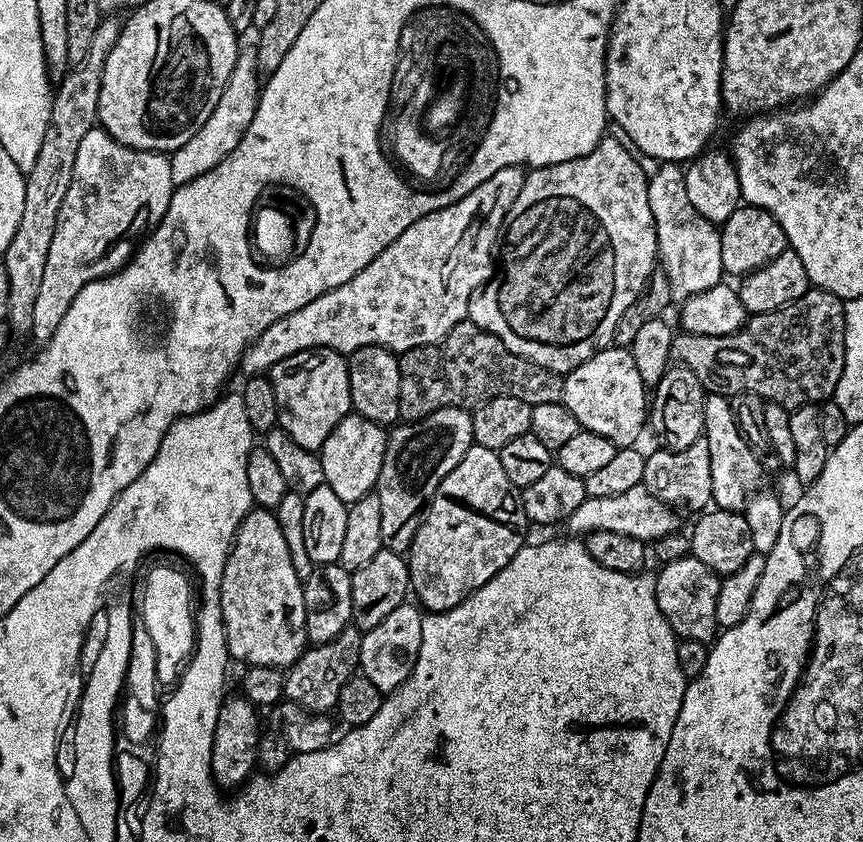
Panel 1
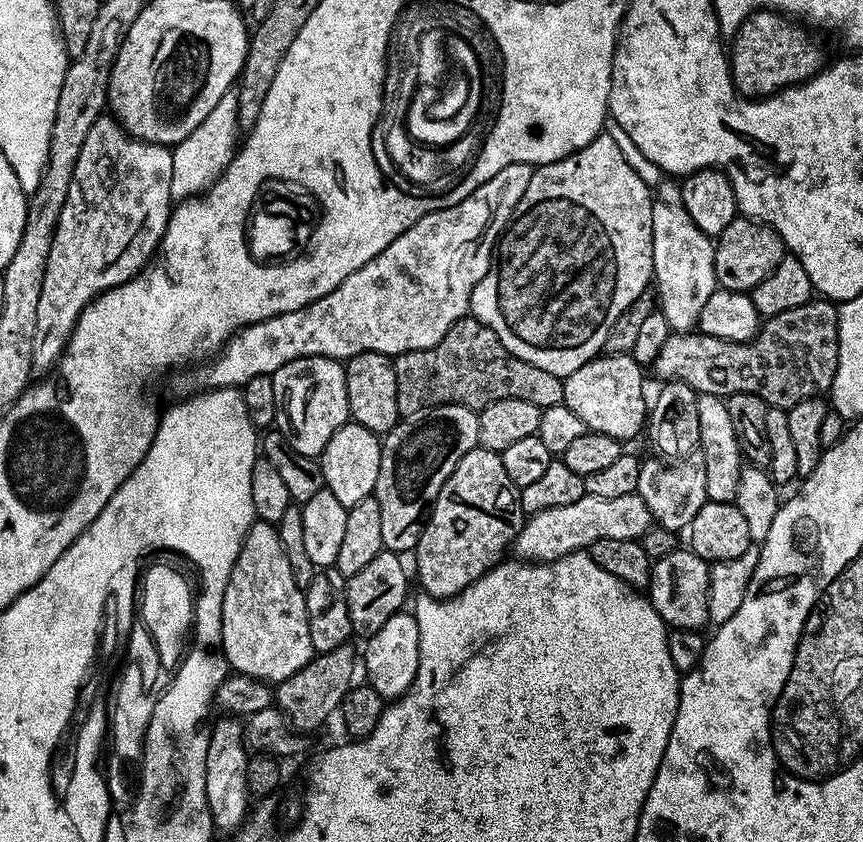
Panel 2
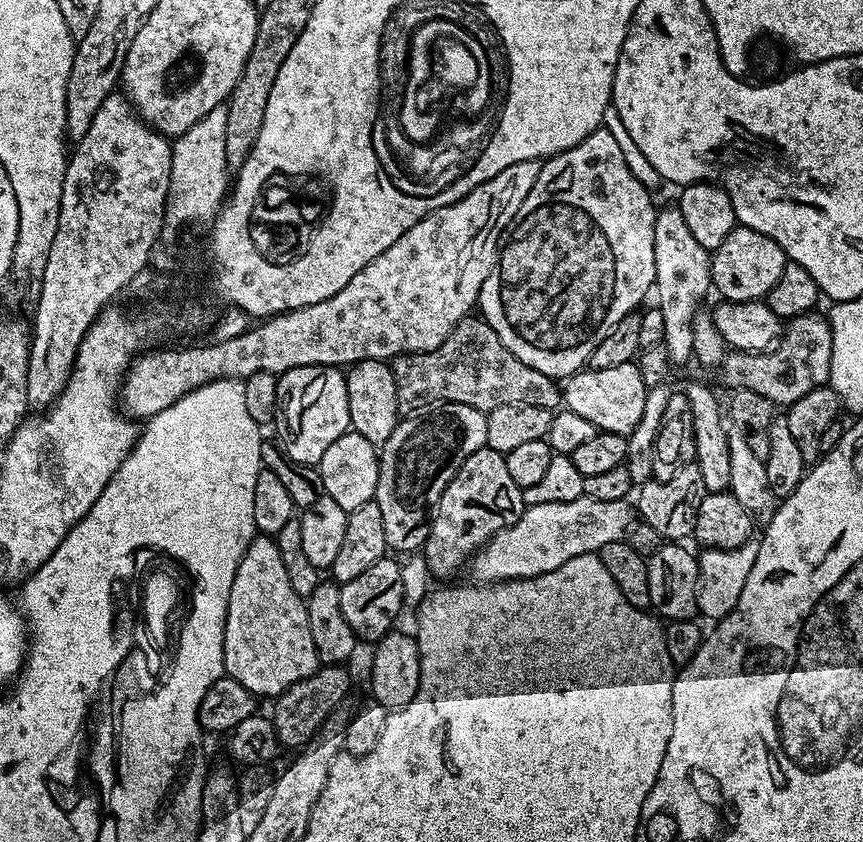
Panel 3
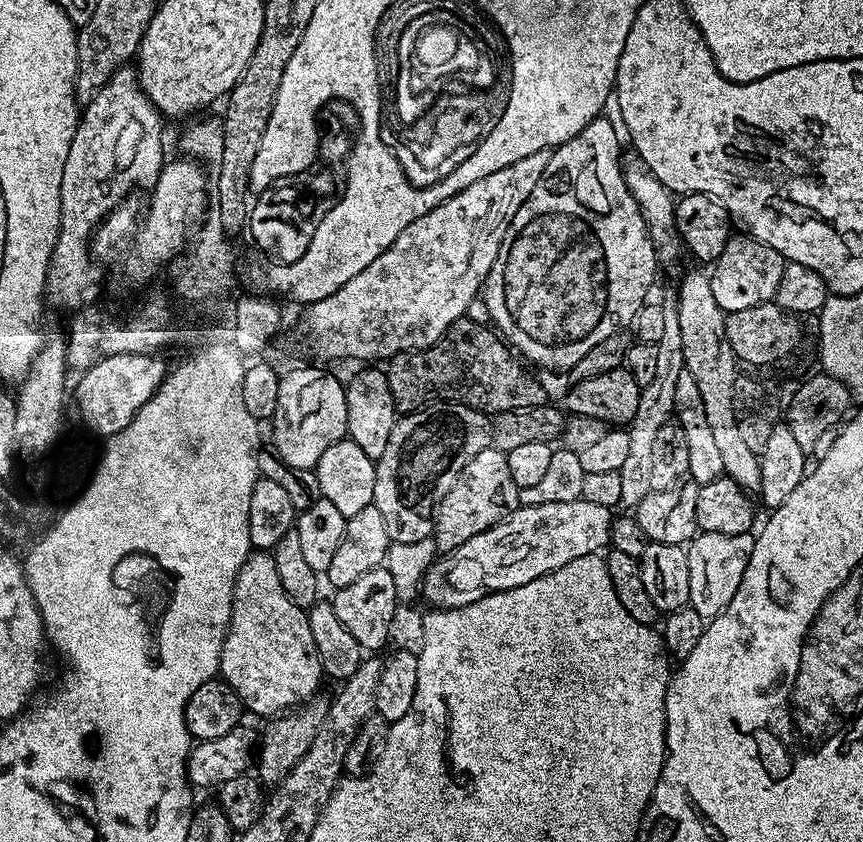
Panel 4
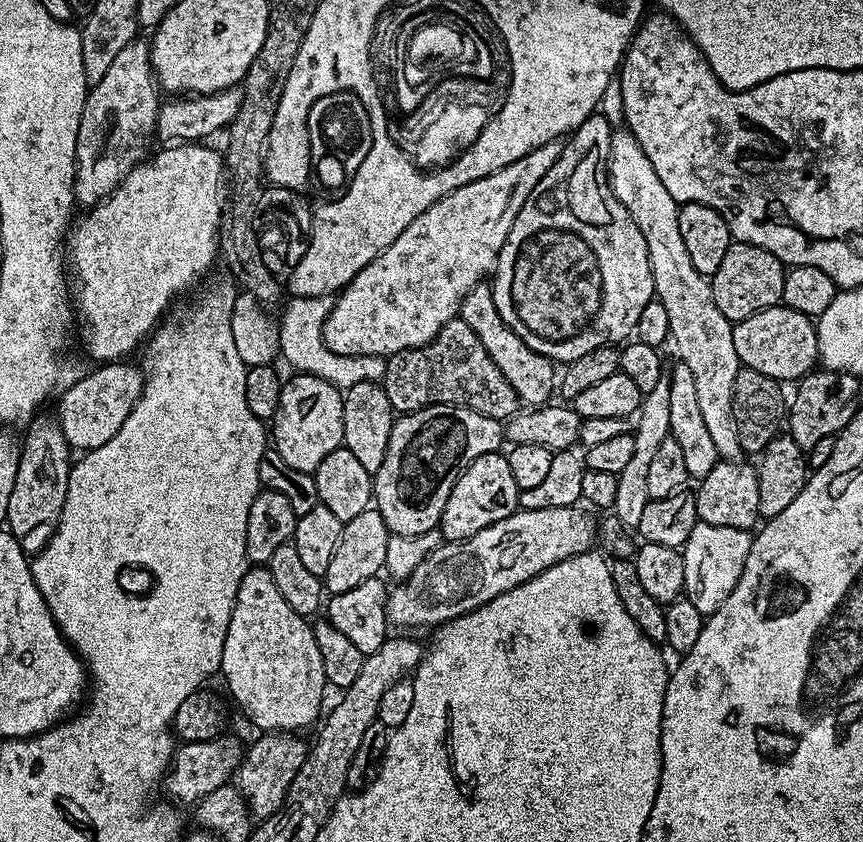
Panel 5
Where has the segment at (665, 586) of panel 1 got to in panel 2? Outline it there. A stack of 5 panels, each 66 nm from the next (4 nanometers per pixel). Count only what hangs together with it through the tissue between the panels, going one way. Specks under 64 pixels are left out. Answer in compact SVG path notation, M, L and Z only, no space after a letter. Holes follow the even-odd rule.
M679 546L665 557L652 562L652 577L646 595L652 601L654 610L664 619L669 629L703 629L709 623L708 595L710 594L709 561L698 558L687 547Z

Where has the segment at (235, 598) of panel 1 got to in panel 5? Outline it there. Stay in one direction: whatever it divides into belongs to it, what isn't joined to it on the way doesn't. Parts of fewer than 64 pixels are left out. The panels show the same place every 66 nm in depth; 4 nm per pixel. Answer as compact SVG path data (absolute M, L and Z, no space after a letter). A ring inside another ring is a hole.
M249 567L230 614L219 675L224 676L229 694L248 715L249 722L260 728L256 730L296 734L299 728L308 728L321 719L326 681L322 654L318 654L312 630L313 625L305 617L290 610L267 567Z

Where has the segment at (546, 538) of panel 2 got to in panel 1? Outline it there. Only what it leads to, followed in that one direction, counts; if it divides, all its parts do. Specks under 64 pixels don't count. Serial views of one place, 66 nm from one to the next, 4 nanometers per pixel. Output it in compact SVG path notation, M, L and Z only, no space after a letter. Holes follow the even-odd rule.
M643 484L634 486L634 490L625 490L622 494L614 494L610 498L589 496L570 514L566 528L572 534L587 534L594 530L614 530L618 534L630 534L630 538L638 538L645 542L653 542L677 531L676 516L671 507L650 494Z

